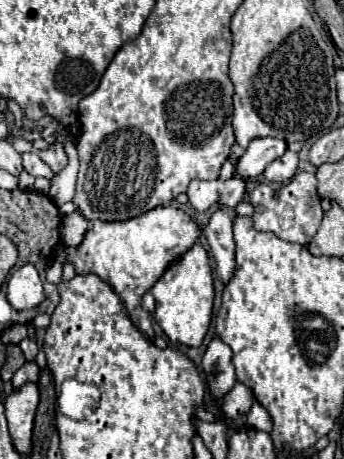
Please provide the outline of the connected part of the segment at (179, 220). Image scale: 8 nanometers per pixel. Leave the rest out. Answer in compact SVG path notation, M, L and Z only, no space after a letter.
M155 207L147 211L147 215L139 215L135 219L127 219L123 223L91 223L83 243L79 247L67 247L59 243L55 247L55 259L59 263L71 261L75 265L77 275L97 273L103 281L107 281L113 291L125 303L131 321L137 329L153 339L151 315L141 307L141 297L155 285L165 267L179 255L183 255L195 241L199 229L195 221L177 207Z

